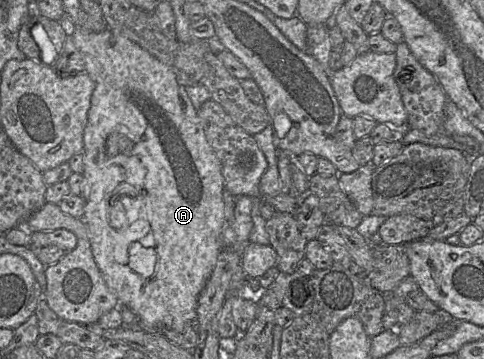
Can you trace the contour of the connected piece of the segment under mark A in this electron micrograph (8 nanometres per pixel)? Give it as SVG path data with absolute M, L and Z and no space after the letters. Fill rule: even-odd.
M75 28L72 37L84 58L86 73L95 83L84 129L81 193L84 214L80 218L86 225L94 260L105 283L117 296L119 306L131 309L144 327L182 332L187 324L196 319L198 296L221 251L221 234L226 227L226 217L220 161L206 139L198 110L188 97L185 86L177 82L168 66L110 28L100 32ZM114 132L124 134L132 141L130 153L114 157L106 154L107 137ZM124 182L135 186L139 195L132 198L114 193L115 188ZM133 242L155 249L156 266L149 278L140 276L128 265L128 249Z

